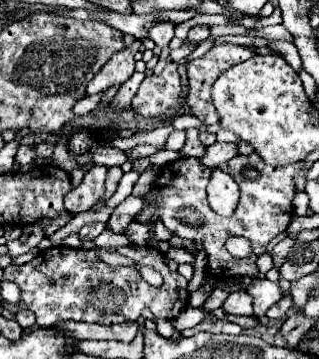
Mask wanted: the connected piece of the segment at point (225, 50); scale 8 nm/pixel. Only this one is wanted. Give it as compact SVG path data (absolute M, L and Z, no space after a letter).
M214 45L206 55L194 59L188 63L188 81L190 91L186 97L186 103L204 125L218 123L218 113L214 109L210 87L218 79L222 71L228 67L246 61L254 55L252 49L240 47L240 45Z

